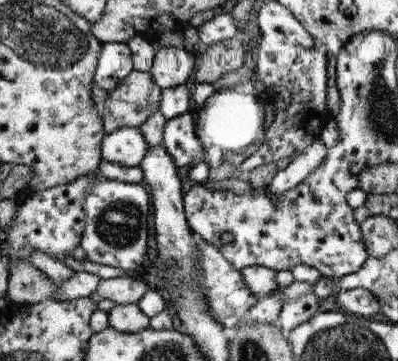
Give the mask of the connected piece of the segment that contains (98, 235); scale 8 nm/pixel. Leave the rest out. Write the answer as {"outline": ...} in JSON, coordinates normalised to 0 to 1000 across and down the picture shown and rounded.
{"outline":[[[244,496],[226,526],[209,537],[214,582],[214,634],[201,679],[216,715],[229,726],[334,748],[369,723],[372,598],[379,557],[352,507],[309,507],[296,499]]]}

